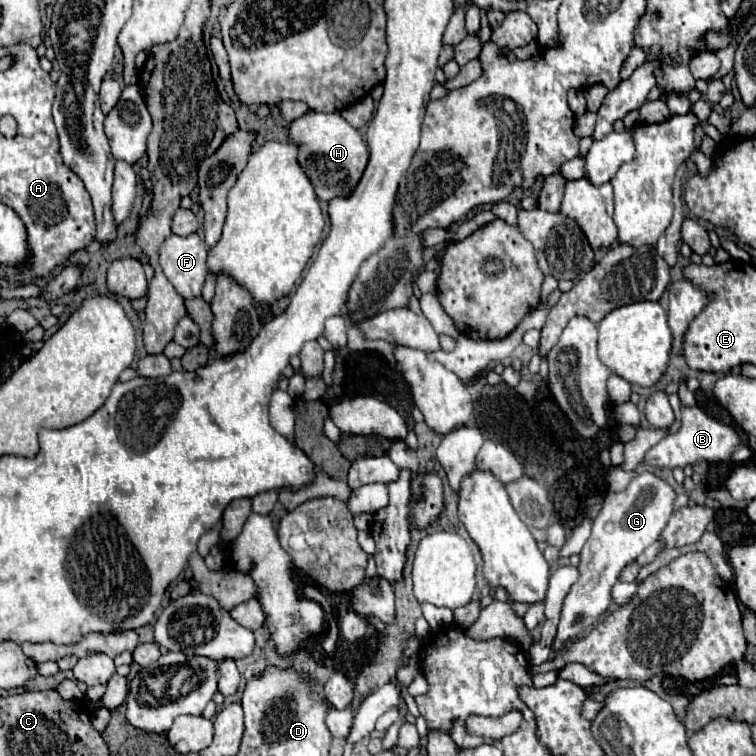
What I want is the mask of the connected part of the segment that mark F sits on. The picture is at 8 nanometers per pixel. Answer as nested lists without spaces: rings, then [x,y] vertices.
[[[171,234],[161,246],[159,246],[159,264],[167,276],[167,280],[173,284],[177,294],[183,300],[199,298],[205,276],[207,276],[207,248],[199,234],[191,234],[187,238],[179,238],[177,234]]]

